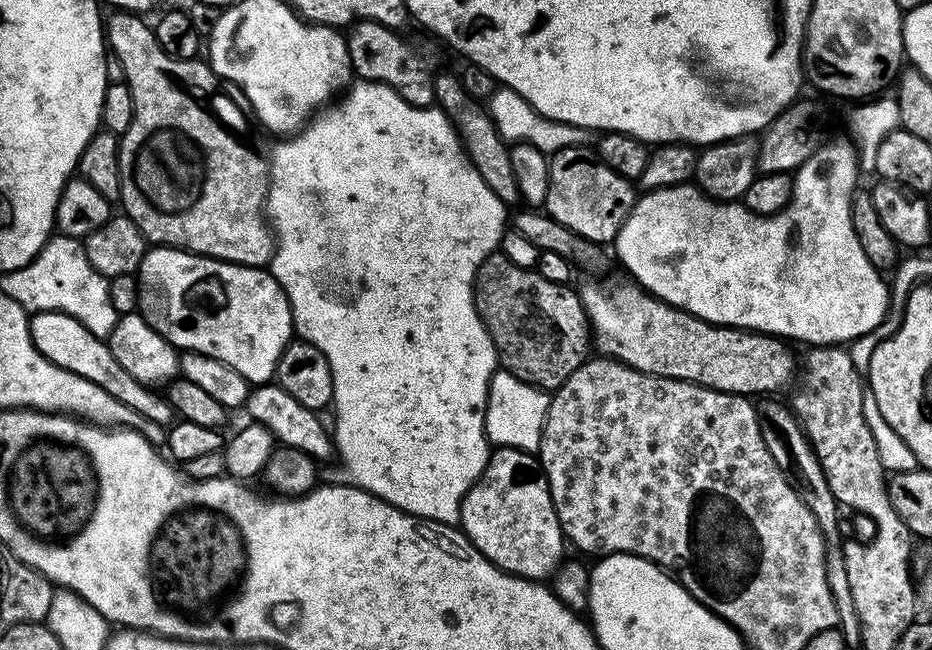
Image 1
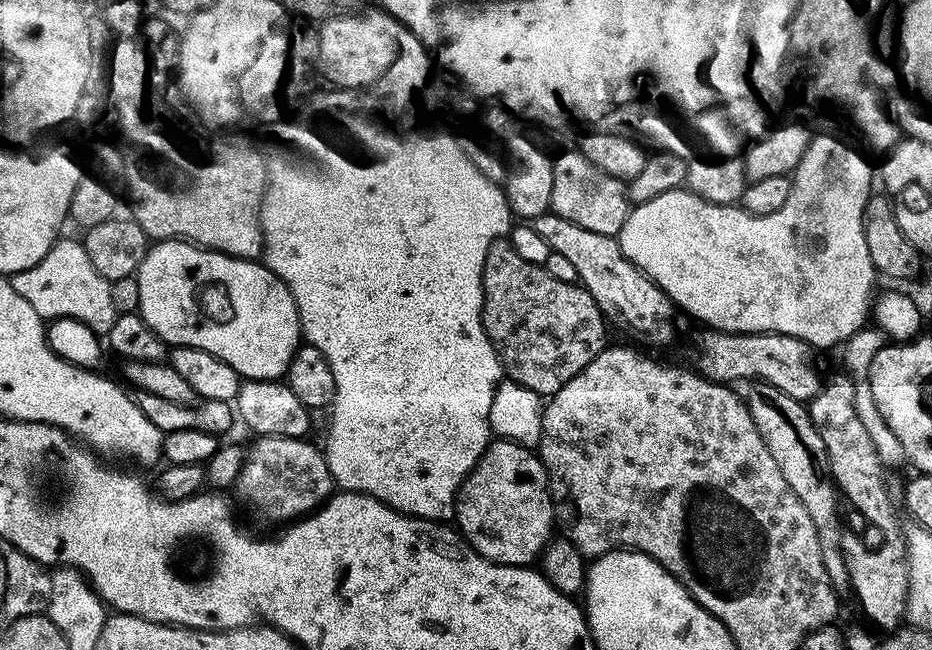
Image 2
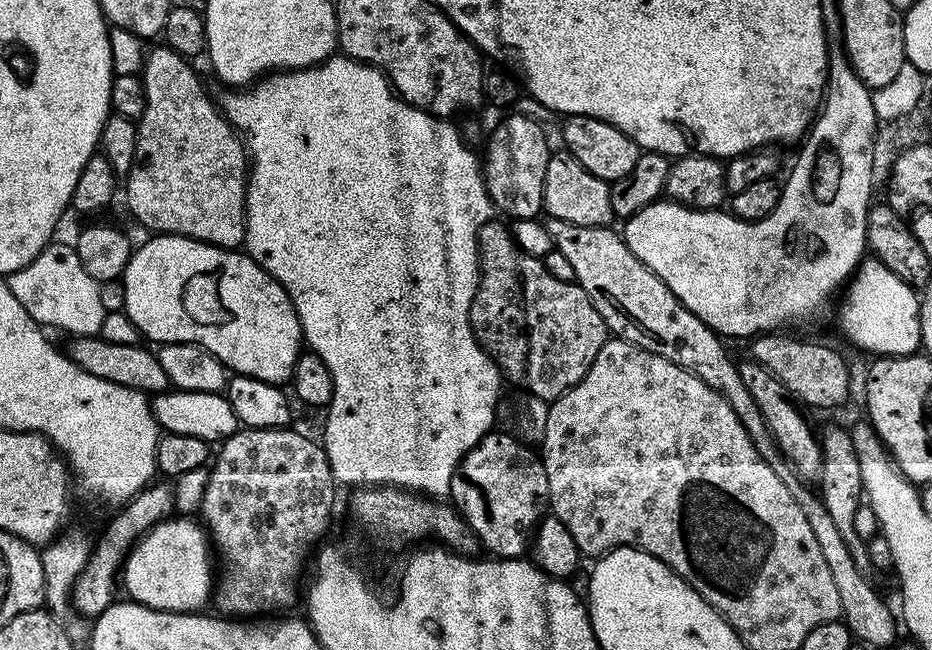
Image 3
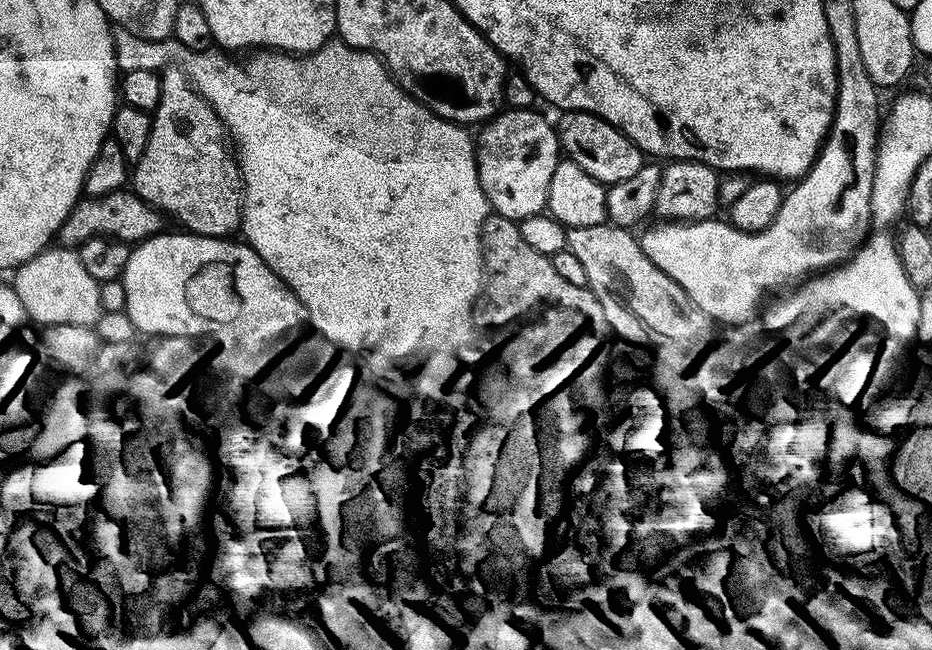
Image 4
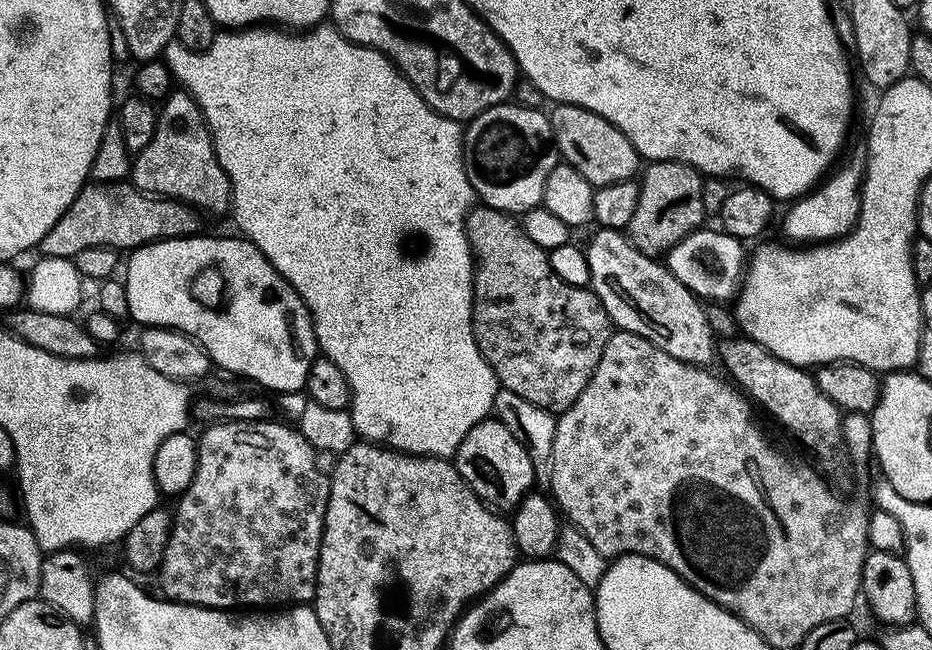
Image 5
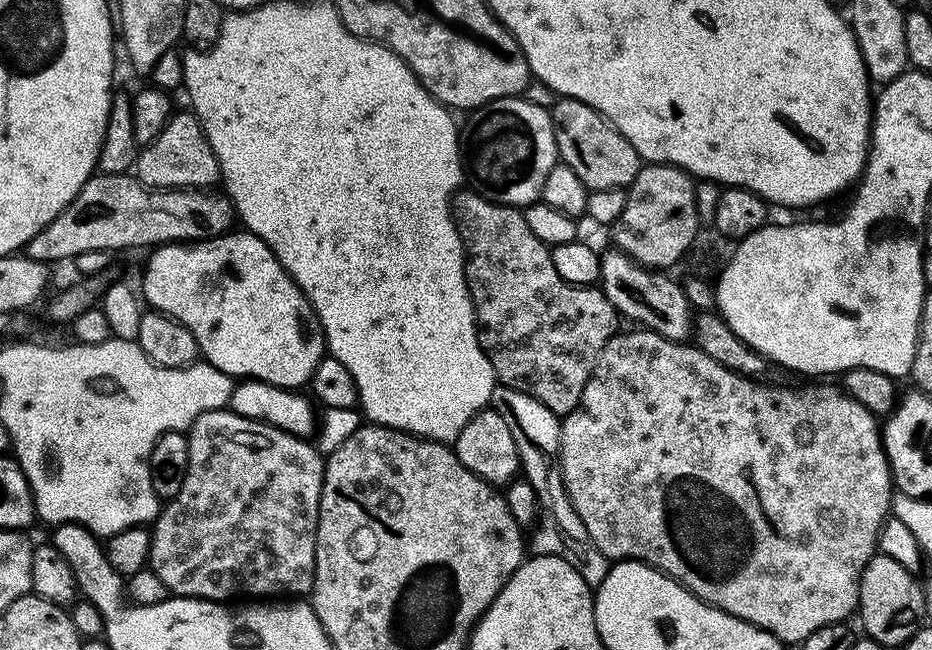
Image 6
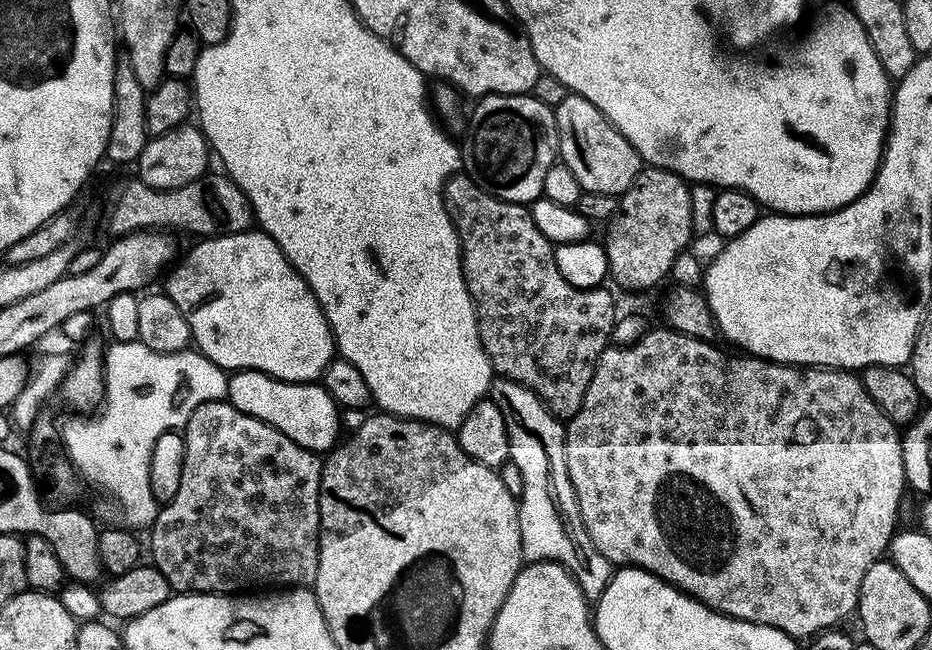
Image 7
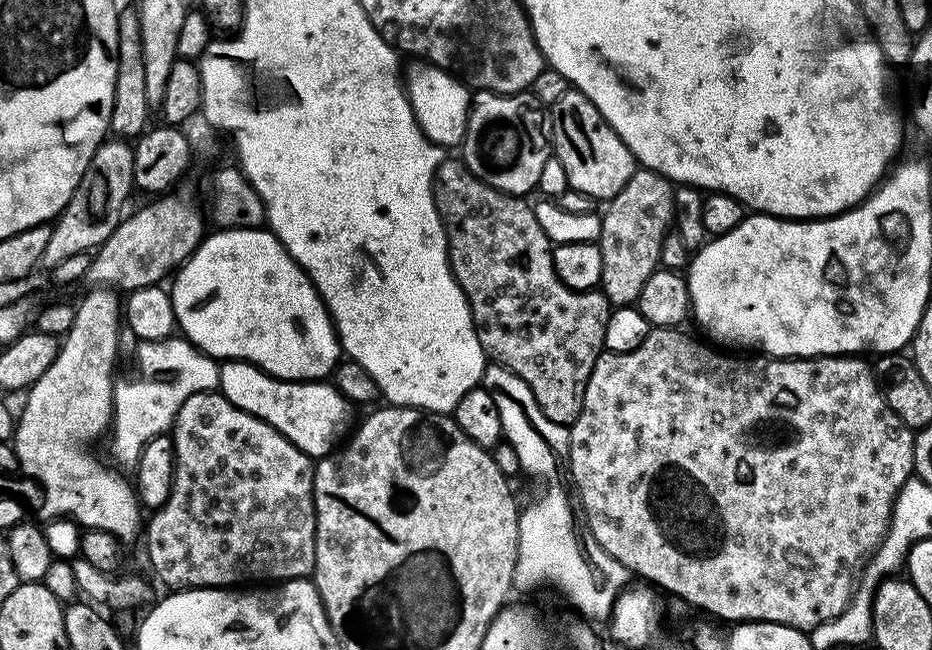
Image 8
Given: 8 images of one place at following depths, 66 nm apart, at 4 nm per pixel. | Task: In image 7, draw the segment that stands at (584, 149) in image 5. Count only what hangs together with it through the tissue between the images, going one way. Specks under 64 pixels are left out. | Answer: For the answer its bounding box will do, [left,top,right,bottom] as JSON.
[554,94,641,197]

